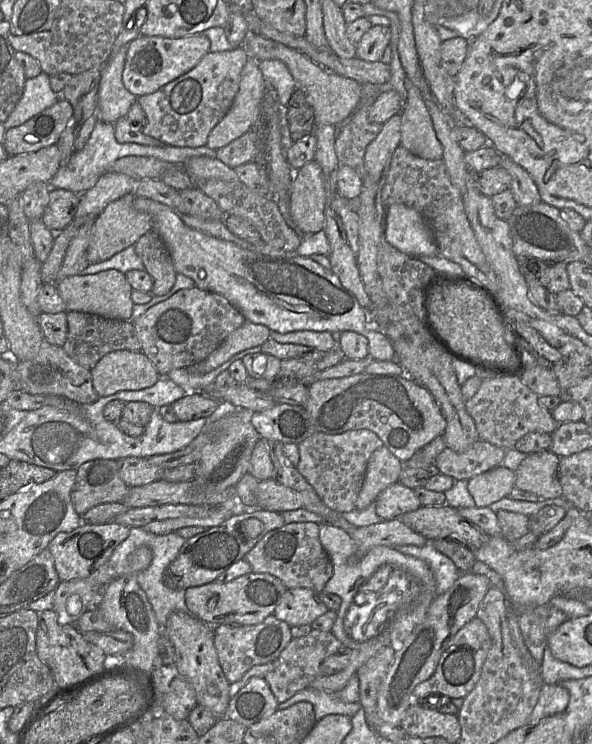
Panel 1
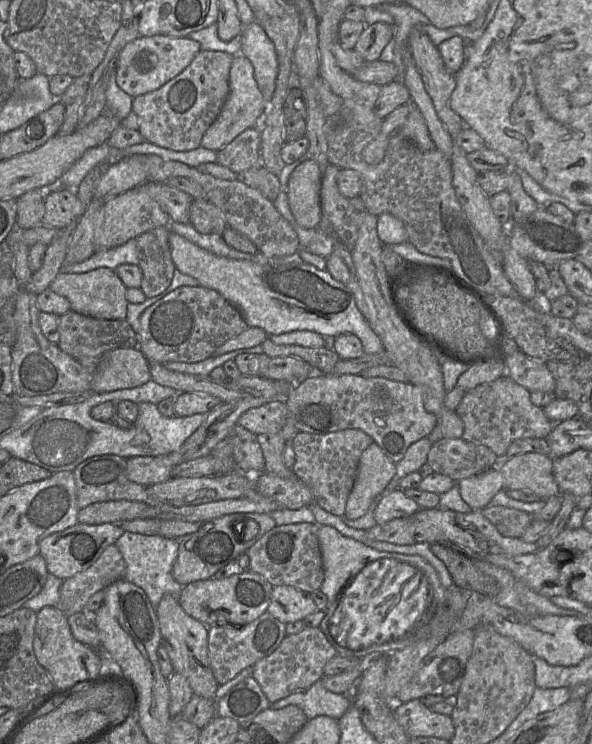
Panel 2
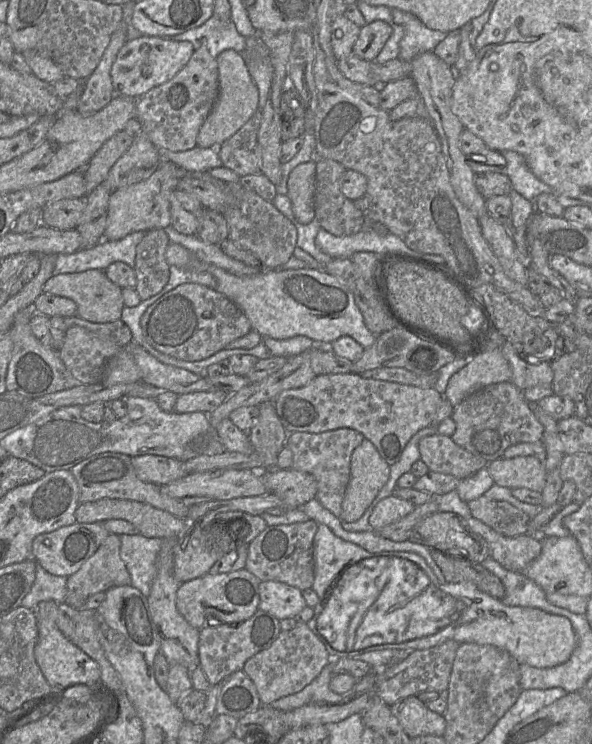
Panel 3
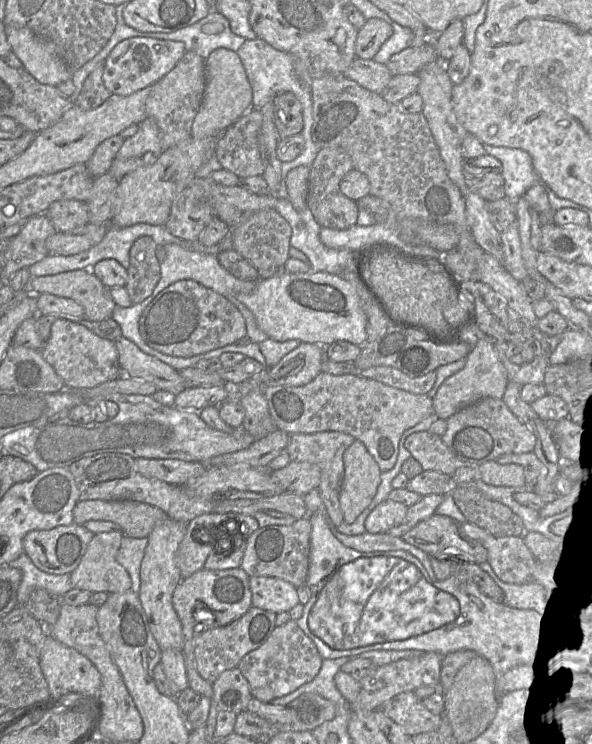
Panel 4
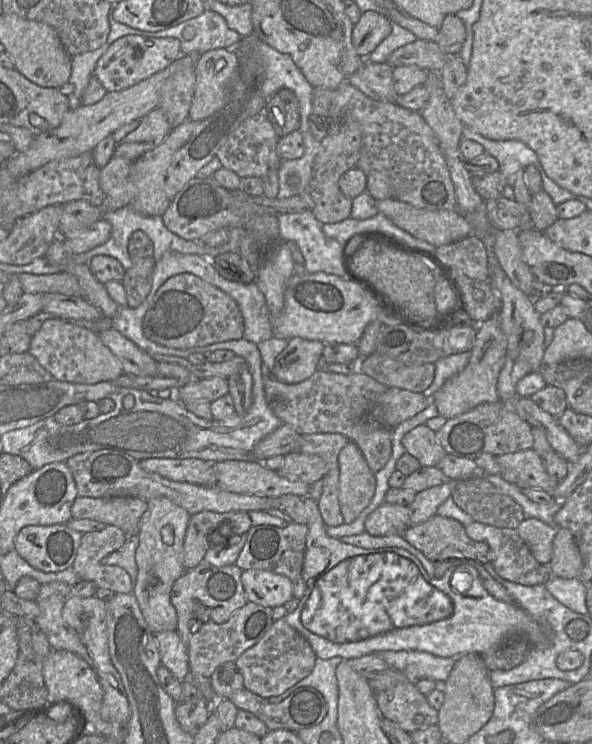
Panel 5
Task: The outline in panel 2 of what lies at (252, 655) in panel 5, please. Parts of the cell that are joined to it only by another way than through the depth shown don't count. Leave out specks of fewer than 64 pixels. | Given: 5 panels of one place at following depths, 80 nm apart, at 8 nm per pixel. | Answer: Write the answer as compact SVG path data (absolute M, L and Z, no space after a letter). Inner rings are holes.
M305 626L297 634L286 635L280 645L270 655L258 660L252 666L251 676L259 683L270 704L293 693L310 688L323 676L326 663L337 654L319 628Z

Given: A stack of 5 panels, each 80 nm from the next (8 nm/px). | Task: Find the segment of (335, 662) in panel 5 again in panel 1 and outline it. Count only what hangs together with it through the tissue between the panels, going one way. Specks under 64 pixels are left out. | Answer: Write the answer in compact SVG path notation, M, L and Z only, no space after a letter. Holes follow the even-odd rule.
M308 686L294 694L285 702L279 703L277 709L286 709L300 702L308 702L313 706L316 722L327 715L343 715L351 717L361 708L359 702L344 702L339 698L339 695L330 695Z

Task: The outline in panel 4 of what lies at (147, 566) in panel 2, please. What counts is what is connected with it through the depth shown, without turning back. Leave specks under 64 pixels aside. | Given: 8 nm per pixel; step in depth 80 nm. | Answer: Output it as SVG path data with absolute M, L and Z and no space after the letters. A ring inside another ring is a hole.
M124 535L116 554L116 561L130 575L131 590L138 594L140 589L140 567L148 544L148 538L134 538Z

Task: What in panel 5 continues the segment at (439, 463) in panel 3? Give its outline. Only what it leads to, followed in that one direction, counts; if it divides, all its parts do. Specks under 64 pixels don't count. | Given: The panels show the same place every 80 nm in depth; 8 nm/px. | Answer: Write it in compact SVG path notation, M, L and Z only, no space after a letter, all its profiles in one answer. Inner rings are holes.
M425 424L406 433L402 444L406 452L415 457L422 466L437 466L446 454L436 438L436 432Z

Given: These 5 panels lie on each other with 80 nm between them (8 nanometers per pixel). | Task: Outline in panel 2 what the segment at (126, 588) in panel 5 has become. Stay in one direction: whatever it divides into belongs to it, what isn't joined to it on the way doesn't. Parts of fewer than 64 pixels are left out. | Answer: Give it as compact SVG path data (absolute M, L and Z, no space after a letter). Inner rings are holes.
M116 544L109 545L87 569L65 579L57 607L68 617L82 612L90 597L124 578L125 562Z

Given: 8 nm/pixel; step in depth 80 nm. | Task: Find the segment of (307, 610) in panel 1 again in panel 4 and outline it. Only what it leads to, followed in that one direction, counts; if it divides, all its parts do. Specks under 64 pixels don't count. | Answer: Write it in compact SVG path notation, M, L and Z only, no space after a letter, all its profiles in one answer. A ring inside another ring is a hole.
M252 576L249 579L253 607L273 612L289 612L299 602L297 591L291 583L279 578Z

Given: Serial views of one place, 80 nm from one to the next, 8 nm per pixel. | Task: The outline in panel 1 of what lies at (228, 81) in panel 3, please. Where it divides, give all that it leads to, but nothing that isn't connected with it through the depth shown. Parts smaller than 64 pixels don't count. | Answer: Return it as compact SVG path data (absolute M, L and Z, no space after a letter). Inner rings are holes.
M249 59L242 70L239 89L230 109L211 130L205 146L217 151L252 130L266 91L258 62Z

